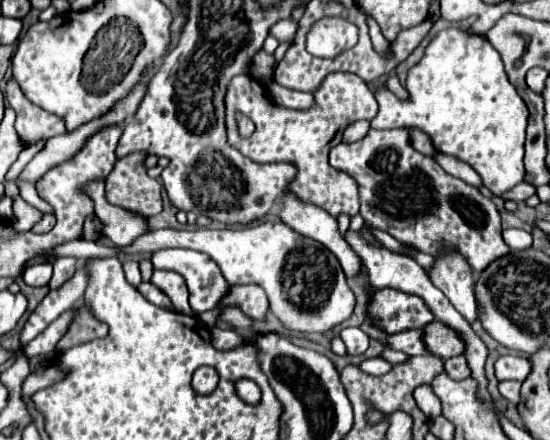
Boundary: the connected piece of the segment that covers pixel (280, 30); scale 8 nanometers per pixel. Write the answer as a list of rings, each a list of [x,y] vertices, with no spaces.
[[[292,16],[286,18],[286,20],[278,20],[278,22],[270,28],[270,34],[272,34],[278,42],[288,42],[288,44],[292,44],[296,32],[298,32],[298,22],[292,20]]]

